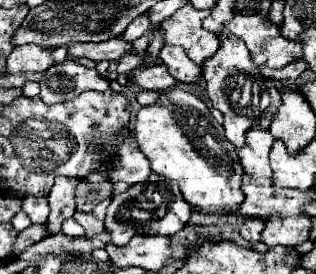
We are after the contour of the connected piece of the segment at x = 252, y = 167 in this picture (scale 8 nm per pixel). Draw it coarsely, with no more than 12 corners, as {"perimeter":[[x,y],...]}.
{"perimeter":[[269,130],[247,132],[239,160],[247,176],[271,178]]}

